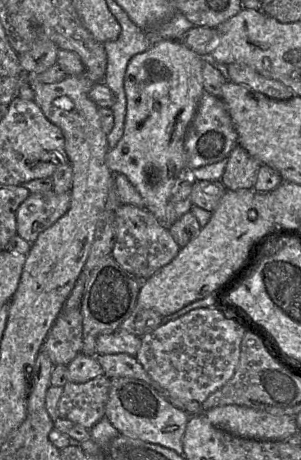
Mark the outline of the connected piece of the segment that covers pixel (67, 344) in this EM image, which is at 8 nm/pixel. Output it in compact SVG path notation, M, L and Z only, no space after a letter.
M62 307L61 312L53 323L49 330L41 349L44 350L54 366L62 364L68 365L83 348L83 318L81 314L81 308L64 309Z

